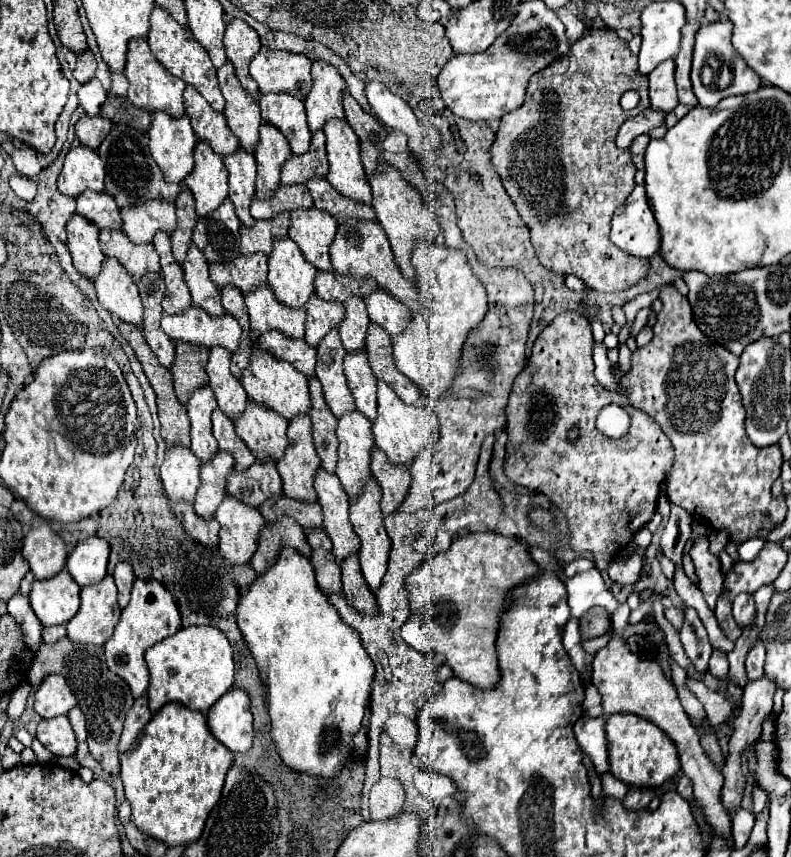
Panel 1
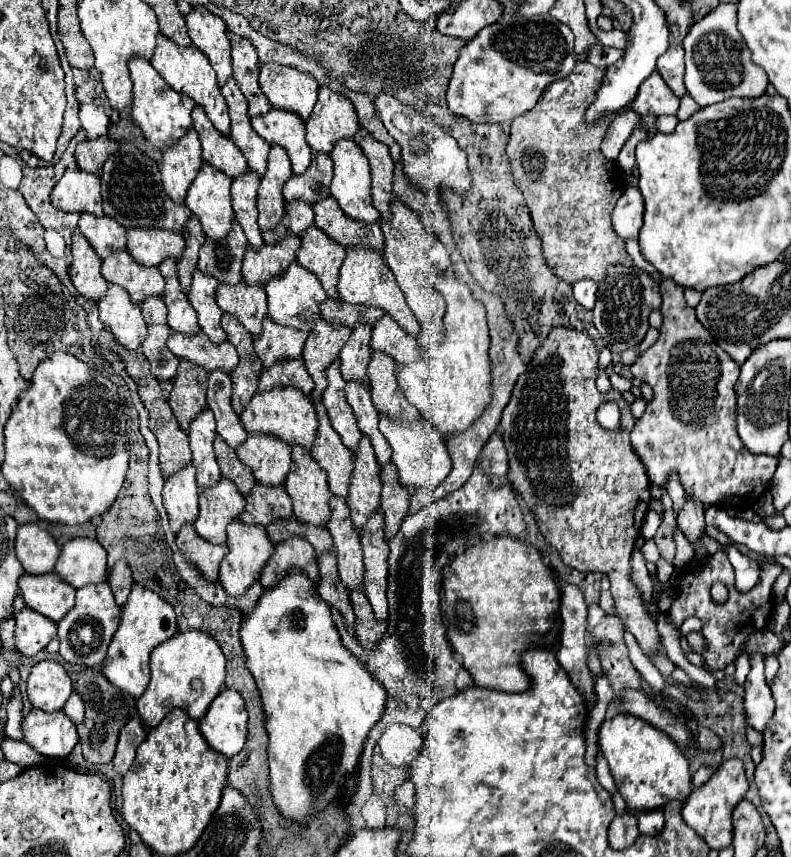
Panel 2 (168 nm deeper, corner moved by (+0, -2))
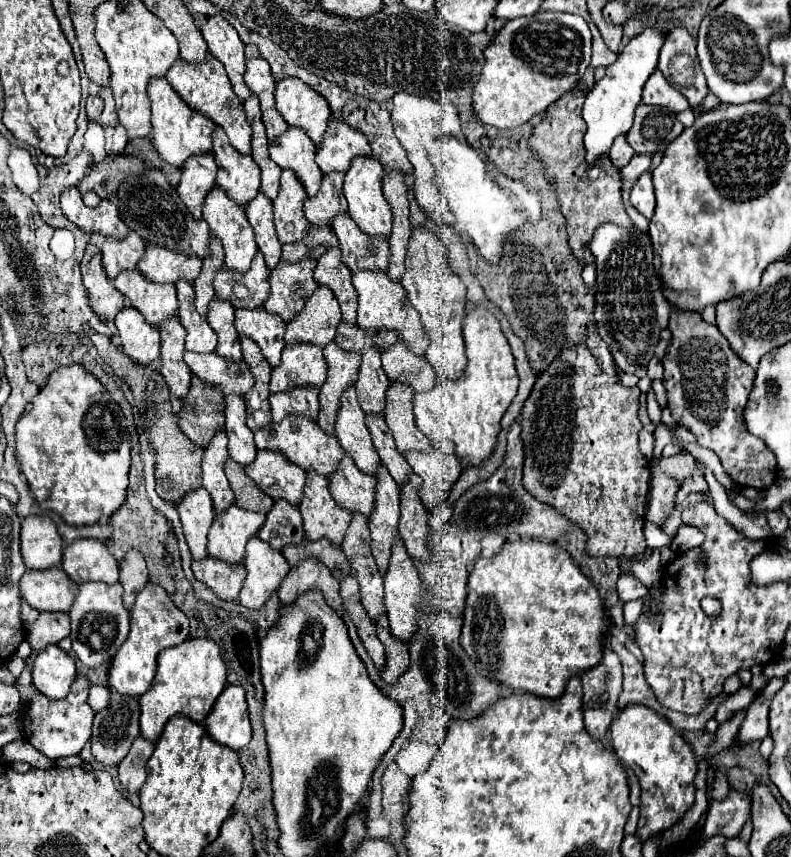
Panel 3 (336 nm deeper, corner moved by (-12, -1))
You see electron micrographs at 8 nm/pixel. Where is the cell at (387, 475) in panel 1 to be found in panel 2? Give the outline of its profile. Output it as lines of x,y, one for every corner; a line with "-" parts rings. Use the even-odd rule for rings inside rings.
387,463
381,469
381,511
385,515
385,535
387,539
399,531
407,509
409,509
409,491
399,483
393,463

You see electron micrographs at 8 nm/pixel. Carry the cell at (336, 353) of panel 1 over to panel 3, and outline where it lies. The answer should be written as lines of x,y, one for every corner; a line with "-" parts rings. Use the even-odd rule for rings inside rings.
347,388
341,396
341,410
337,414
335,434
347,456
353,458
355,466
373,476
377,474
379,456
373,450
373,442
369,436
369,430
365,426
365,414
357,402
355,388

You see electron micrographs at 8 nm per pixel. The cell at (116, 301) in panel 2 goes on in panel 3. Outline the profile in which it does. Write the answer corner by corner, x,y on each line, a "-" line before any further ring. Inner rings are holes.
127,306
115,318
119,342
123,354
127,354
139,366
153,366
159,360
159,330
147,326
137,310

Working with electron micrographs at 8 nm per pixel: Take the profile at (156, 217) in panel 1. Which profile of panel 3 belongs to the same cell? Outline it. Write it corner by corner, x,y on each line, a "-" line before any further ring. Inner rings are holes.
147,246
147,254
141,258
137,270
149,280
157,284
175,284
179,280
195,282
201,272
199,258
187,258
183,254
173,254
163,246

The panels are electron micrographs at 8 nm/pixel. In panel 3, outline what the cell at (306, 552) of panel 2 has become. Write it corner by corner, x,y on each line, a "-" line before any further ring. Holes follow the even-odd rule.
305,560
297,568
291,568
287,578
283,580
279,588
279,600
283,606
291,606
301,594
309,590
319,590
325,598
325,602
339,614
345,614
345,608
341,606
341,596
339,596
339,582
335,582
333,574
319,564
319,560

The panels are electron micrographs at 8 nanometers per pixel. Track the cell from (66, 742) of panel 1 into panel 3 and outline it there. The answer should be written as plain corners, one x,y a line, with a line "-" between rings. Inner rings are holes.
77,674
71,692
63,700
51,700
35,690
27,702
27,710
21,716
25,740
29,740
39,752
49,756
51,760
79,754
85,742
91,738
91,724
95,716
93,708
87,702
89,688
91,688
89,678
85,674

